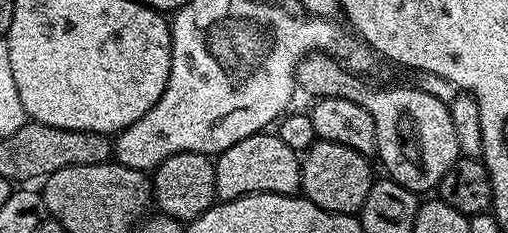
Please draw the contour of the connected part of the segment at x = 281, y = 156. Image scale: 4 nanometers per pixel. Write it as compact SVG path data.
M259 133L236 141L213 160L214 194L219 200L239 199L245 195L299 194L302 185L302 161L299 152L288 149L276 133Z

